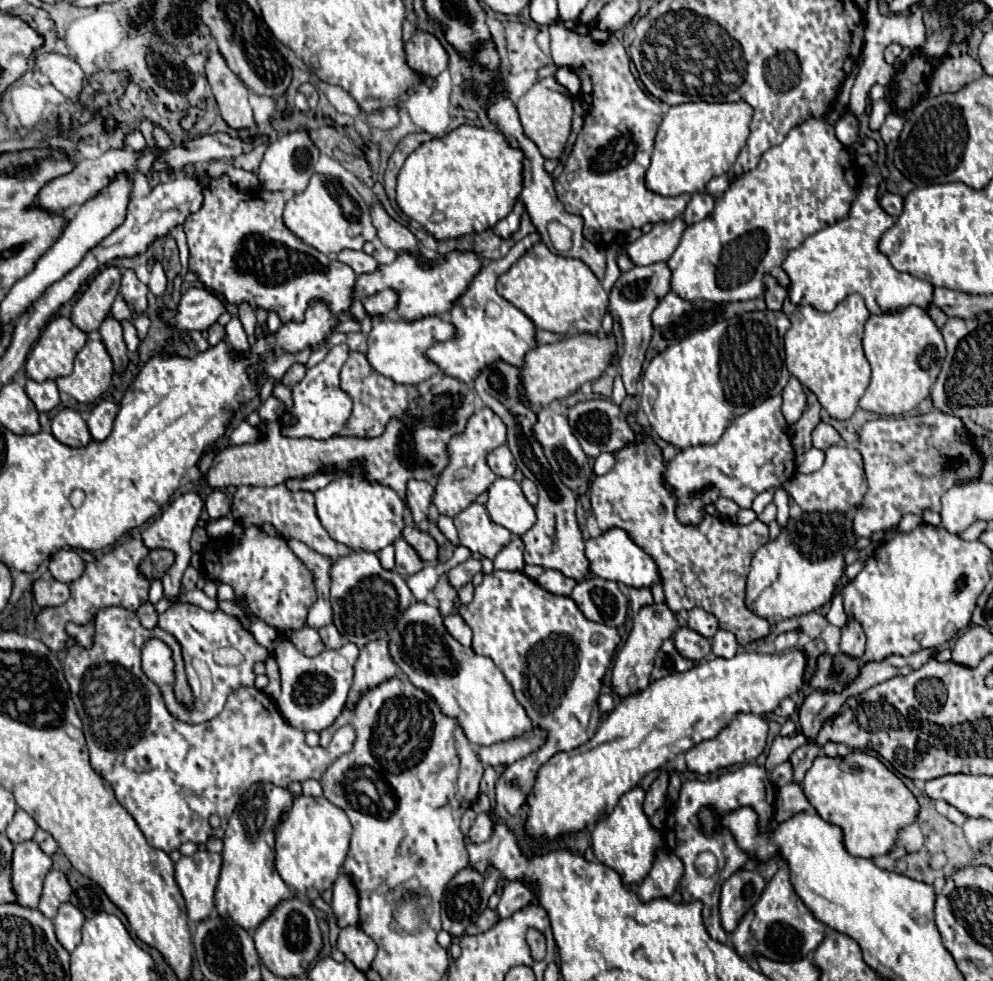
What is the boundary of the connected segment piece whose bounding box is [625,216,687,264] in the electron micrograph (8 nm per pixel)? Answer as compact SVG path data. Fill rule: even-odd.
M683 216L669 222L659 222L653 226L649 234L643 234L637 242L627 244L625 252L631 256L635 264L665 262L673 254L673 248L677 248L685 228L687 224Z

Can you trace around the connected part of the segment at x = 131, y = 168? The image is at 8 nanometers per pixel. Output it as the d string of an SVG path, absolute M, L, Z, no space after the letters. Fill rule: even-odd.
M111 148L95 160L81 160L71 174L65 174L65 176L51 180L39 192L35 204L41 208L47 208L51 212L61 214L70 221L81 208L81 204L85 204L87 200L93 200L93 196L97 196L97 192L101 192L101 188L105 188L105 184L111 184L117 174L125 172L125 176L129 176L129 180L135 180L135 176L139 174L139 168L137 168L139 158L141 156L137 156L137 152L129 152L129 148Z

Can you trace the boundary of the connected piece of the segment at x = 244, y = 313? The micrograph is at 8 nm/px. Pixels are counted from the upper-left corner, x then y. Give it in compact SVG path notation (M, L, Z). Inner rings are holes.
M241 304L239 306L239 320L241 320L241 324L243 324L249 340L253 342L255 340L255 330L257 330L257 320L255 320L255 312L251 310L249 304Z

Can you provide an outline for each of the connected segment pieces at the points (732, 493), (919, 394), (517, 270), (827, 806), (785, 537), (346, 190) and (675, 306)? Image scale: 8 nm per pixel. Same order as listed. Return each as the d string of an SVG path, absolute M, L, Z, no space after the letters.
M771 396L745 416L733 420L717 444L685 448L667 462L663 476L677 500L677 520L685 526L697 526L705 516L705 506L715 504L719 498L729 498L741 508L751 508L757 494L789 480L795 474L795 452L785 426L781 396Z
M907 306L899 312L871 316L865 330L863 346L871 364L871 382L859 406L881 416L901 416L915 410L929 396L945 360L945 342L939 328L923 308Z
M543 242L533 244L497 280L497 292L527 314L537 330L555 334L599 334L609 304L609 294L581 260L553 254Z
M855 750L847 758L817 756L803 780L803 792L817 814L843 830L843 844L851 856L877 858L885 856L897 832L911 824L919 812L919 804L909 788L875 756Z
M803 514L799 520L789 520L779 538L761 546L751 562L747 576L745 604L765 618L793 618L821 608L837 590L839 578L845 570L843 552L853 548L855 536L851 530L851 514Z
M313 174L305 192L295 194L287 202L283 222L299 240L323 254L337 254L347 248L363 250L363 244L377 236L371 222L371 206L363 200L355 186L325 174Z
M669 292L665 298L661 298L661 302L657 304L657 308L653 310L653 316L651 316L651 322L655 328L659 326L665 326L665 324L671 324L673 320L677 320L683 312L687 312L691 308L691 302L687 300L681 300L677 294Z

